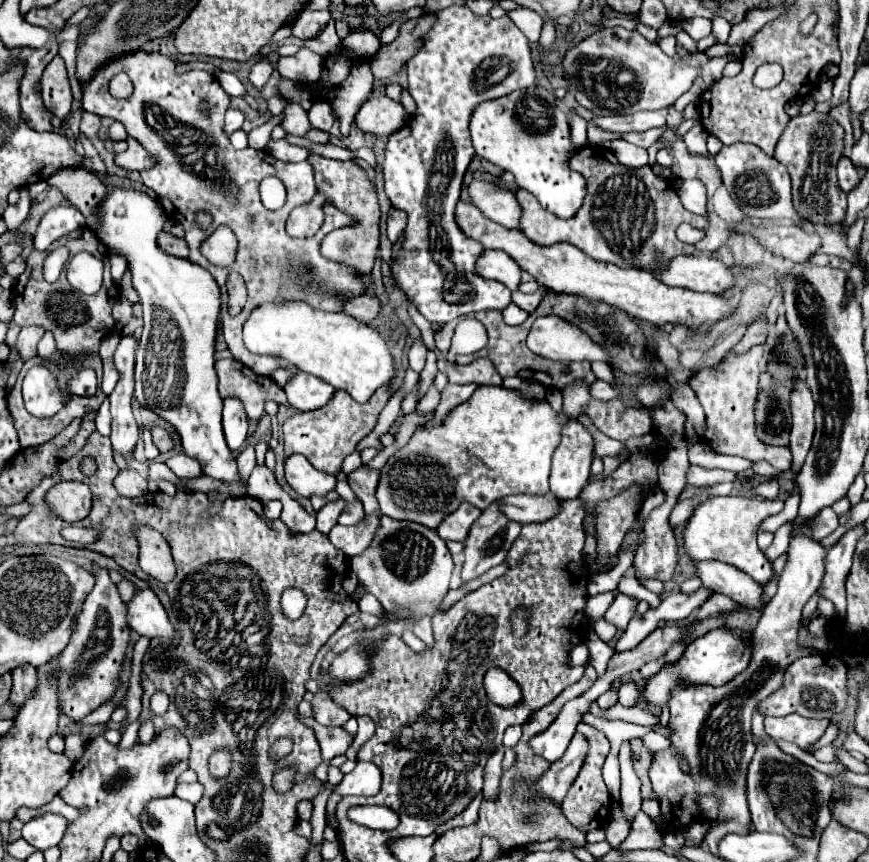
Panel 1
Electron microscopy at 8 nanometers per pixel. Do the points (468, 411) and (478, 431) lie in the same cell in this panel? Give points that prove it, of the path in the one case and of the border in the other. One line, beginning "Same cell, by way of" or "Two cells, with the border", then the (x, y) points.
Same cell, by way of (476, 421)

